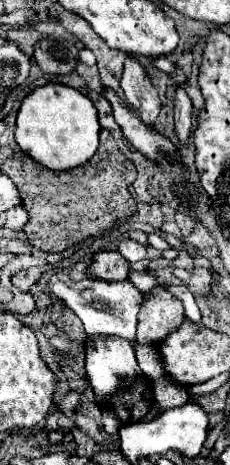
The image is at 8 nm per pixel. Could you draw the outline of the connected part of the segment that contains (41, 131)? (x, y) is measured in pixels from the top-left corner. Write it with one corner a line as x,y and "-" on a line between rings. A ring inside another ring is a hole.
46,83
24,97
18,121
16,121
16,141
20,149
30,155
40,165
66,171
90,161
98,149
100,123
92,101
78,89
62,83

